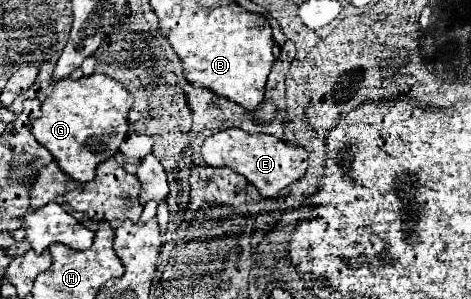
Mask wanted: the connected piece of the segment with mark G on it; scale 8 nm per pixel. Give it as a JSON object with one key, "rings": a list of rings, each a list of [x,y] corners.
{"rings":[[[93,73],[77,81],[57,81],[51,97],[41,105],[43,115],[33,121],[31,133],[45,149],[49,149],[63,173],[75,181],[87,183],[95,177],[97,165],[111,159],[119,151],[119,145],[125,141],[129,133],[127,113],[131,107],[131,93],[119,81],[107,75]]]}

